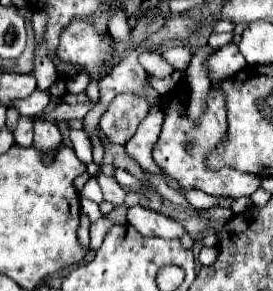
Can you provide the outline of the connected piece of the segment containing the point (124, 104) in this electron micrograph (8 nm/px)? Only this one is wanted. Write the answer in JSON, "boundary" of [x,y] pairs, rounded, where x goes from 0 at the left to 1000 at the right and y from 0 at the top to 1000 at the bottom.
{"boundary":[[[440,320],[403,354],[396,381],[366,409],[366,450],[403,491],[454,498],[498,457],[513,416],[542,395],[542,354],[527,333],[484,320]]]}

